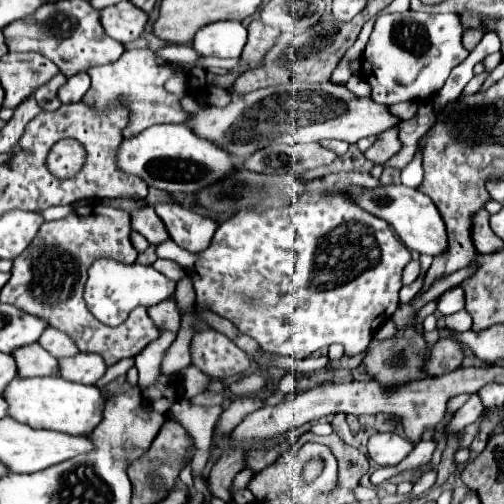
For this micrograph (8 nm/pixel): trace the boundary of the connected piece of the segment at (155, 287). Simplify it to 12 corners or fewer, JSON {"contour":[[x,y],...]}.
{"contour":[[99,259],[89,267],[87,309],[121,325],[135,307],[175,295],[151,265]]}

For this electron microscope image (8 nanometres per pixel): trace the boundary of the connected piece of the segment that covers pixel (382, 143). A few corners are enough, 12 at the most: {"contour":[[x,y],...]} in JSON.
{"contour":[[397,127],[377,137],[365,157],[383,165],[399,151]]}

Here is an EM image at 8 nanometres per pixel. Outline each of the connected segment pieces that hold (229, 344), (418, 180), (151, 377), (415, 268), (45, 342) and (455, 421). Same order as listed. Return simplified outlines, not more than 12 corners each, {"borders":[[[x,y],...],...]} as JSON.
{"borders":[[[215,329],[191,339],[191,363],[211,379],[247,373],[251,359]],[[419,153],[401,171],[403,185],[421,187],[423,169]],[[163,331],[157,341],[135,357],[139,385],[159,377],[165,349],[175,341],[175,331]],[[411,260],[403,270],[403,285],[412,283],[420,273],[419,260]],[[51,327],[39,337],[39,345],[57,359],[77,353],[69,335]],[[479,395],[455,413],[447,427],[447,437],[463,431],[483,413]]]}

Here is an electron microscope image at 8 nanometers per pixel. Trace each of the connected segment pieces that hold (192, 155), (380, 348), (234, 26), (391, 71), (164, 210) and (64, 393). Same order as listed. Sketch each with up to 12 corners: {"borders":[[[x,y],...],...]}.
{"borders":[[[185,123],[123,139],[115,165],[185,195],[231,175]],[[411,305],[395,311],[397,335],[373,341],[363,363],[375,379],[425,379],[425,341]],[[217,21],[193,39],[199,55],[239,57],[247,29]],[[381,15],[363,77],[381,105],[435,97],[467,59],[459,15]],[[177,203],[153,205],[189,253],[209,247],[217,223]],[[59,375],[15,377],[7,415],[33,429],[91,433],[105,401]]]}

